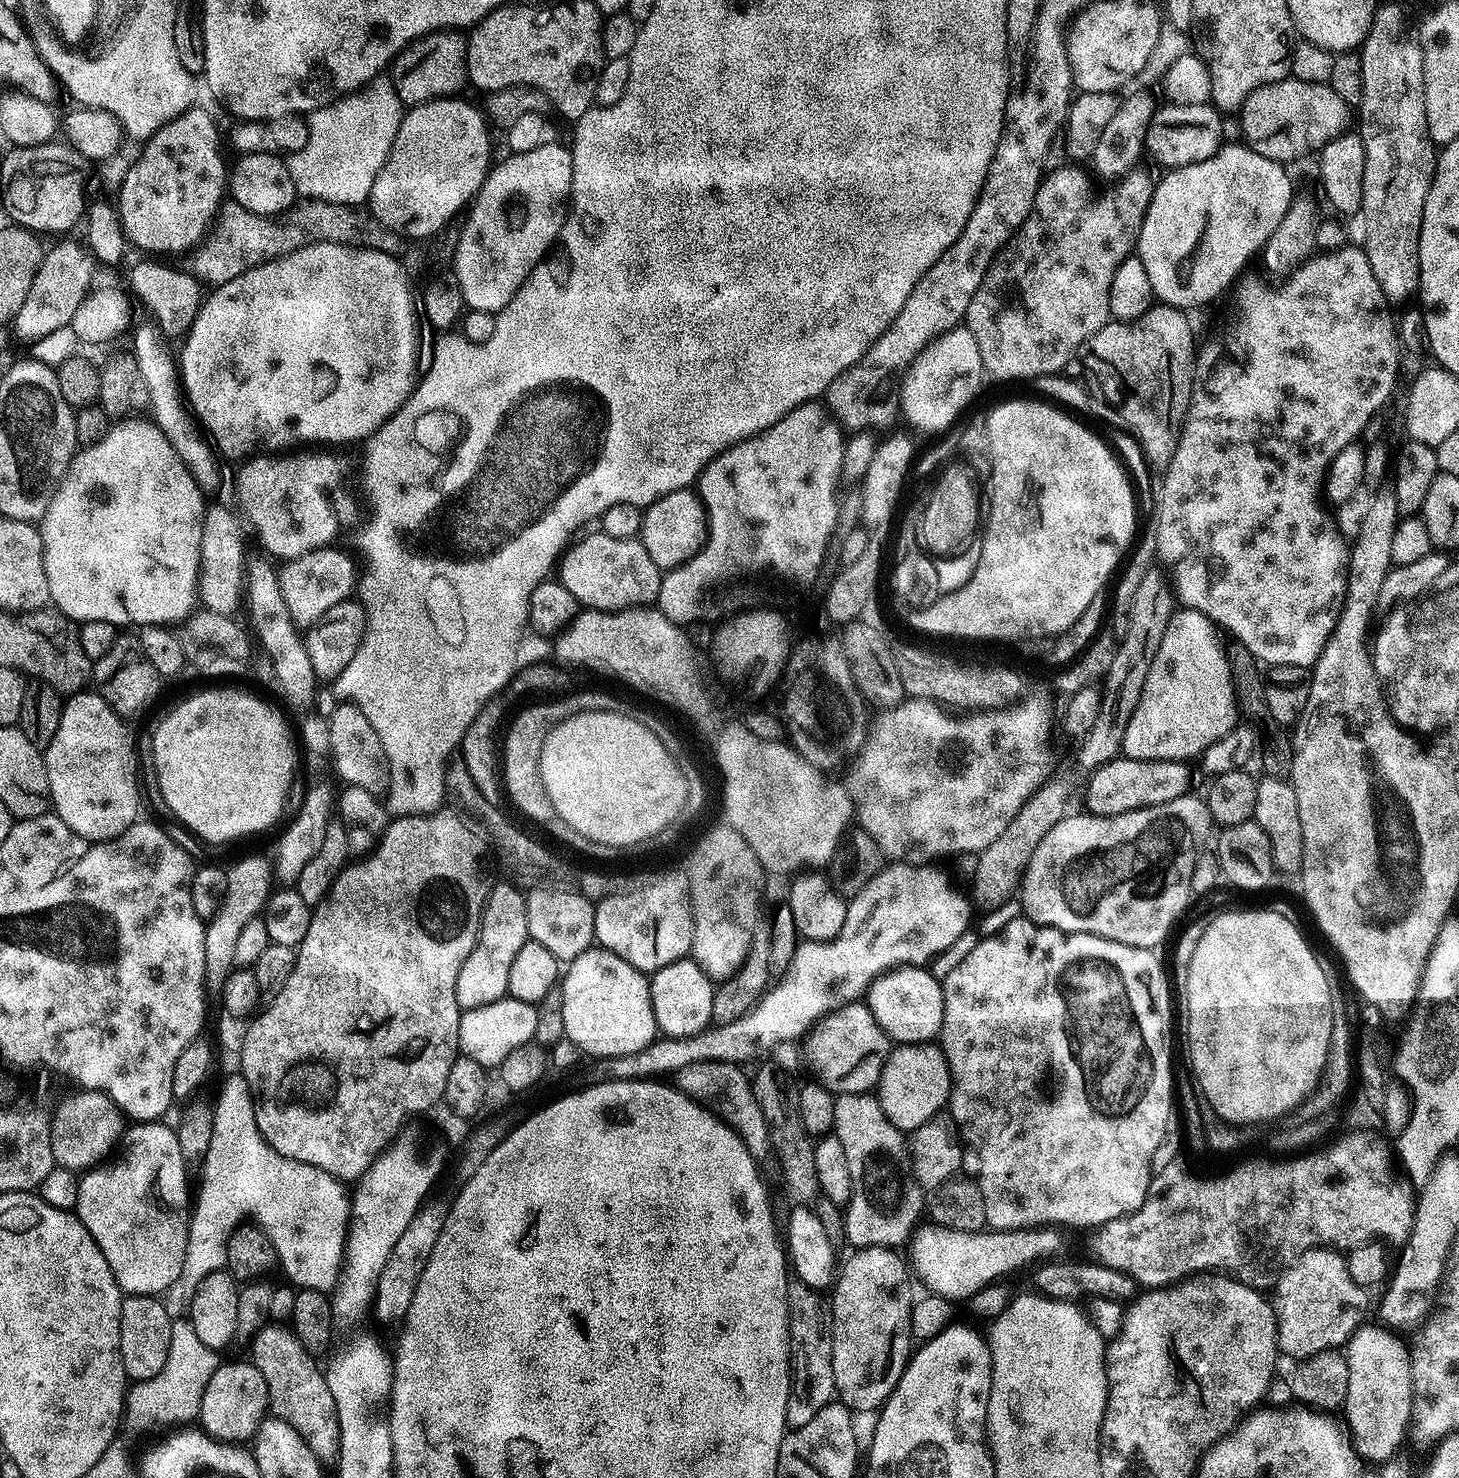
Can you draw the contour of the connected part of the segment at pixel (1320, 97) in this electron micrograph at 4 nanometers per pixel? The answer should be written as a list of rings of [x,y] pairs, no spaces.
[[[1285,78],[1277,84],[1264,84],[1255,88],[1239,109],[1240,128],[1244,131],[1247,147],[1252,148],[1262,158],[1278,160],[1291,165],[1291,160],[1315,153],[1334,138],[1344,135],[1348,124],[1350,105],[1342,102],[1338,94],[1326,84],[1302,82]]]

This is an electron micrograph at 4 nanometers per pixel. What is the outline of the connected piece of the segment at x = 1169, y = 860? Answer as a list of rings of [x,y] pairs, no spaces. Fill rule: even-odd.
[[[1189,794],[1182,798],[1174,798],[1174,802],[1162,802],[1158,806],[1149,808],[1139,808],[1130,810],[1126,814],[1114,814],[1113,816],[1084,816],[1065,815],[1038,842],[1038,850],[1034,850],[1034,858],[1024,871],[1024,879],[1021,880],[1018,889],[1018,901],[1024,907],[1023,915],[1036,924],[1042,924],[1045,928],[1057,928],[1061,932],[1089,932],[1095,936],[1101,936],[1108,941],[1122,942],[1126,946],[1138,946],[1139,948],[1159,949],[1159,944],[1168,936],[1168,931],[1172,928],[1172,923],[1183,914],[1188,908],[1188,900],[1193,899],[1192,887],[1190,886],[1190,874],[1194,874],[1194,862],[1202,855],[1204,843],[1208,840],[1208,831],[1214,828],[1212,816],[1208,813],[1208,805],[1203,799],[1200,800],[1195,794]]]

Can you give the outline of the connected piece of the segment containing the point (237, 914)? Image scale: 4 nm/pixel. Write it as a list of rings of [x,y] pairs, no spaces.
[[[244,856],[231,869],[226,872],[226,890],[224,901],[220,904],[212,919],[204,925],[204,945],[206,946],[206,968],[204,986],[209,993],[219,994],[226,978],[234,970],[235,943],[238,934],[246,922],[257,919],[263,913],[264,905],[272,892],[272,879],[274,868],[264,856]]]

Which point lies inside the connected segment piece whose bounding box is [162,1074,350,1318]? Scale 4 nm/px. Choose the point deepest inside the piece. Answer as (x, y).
(304, 1211)

